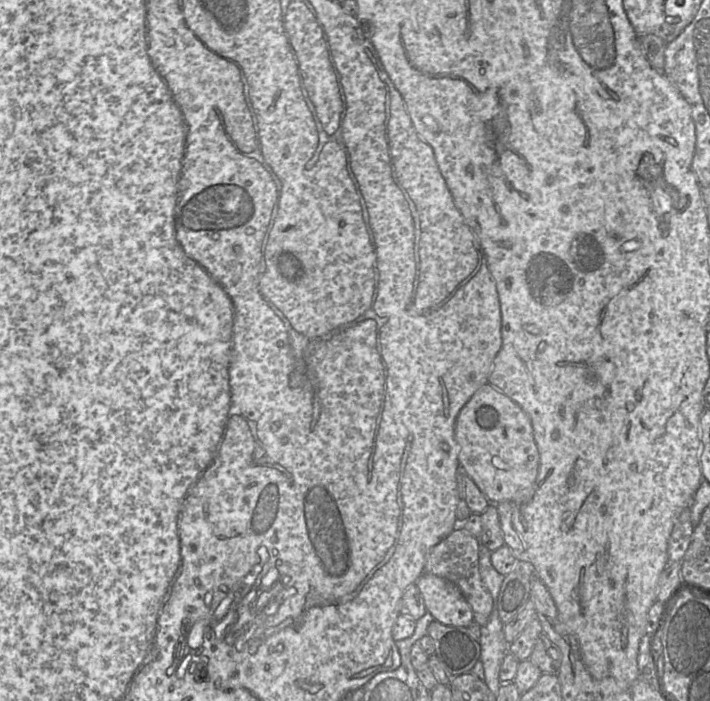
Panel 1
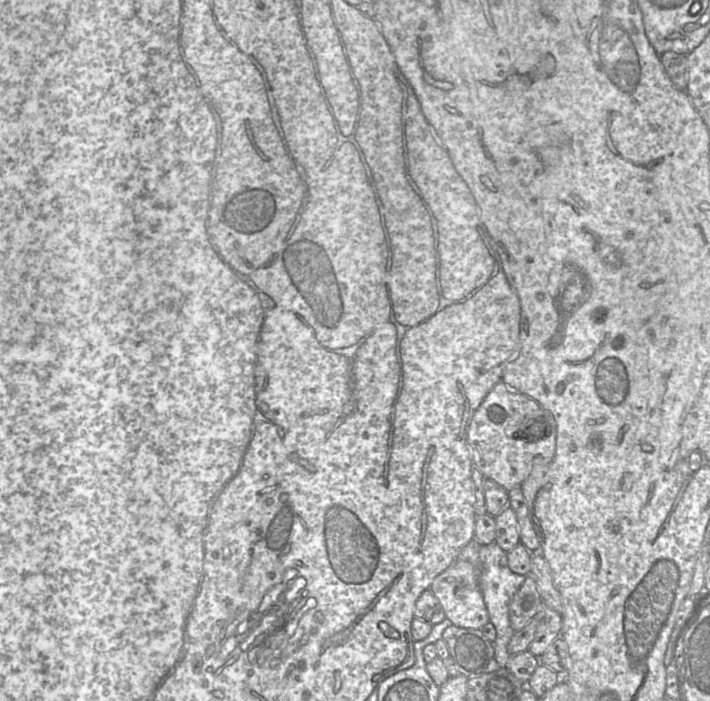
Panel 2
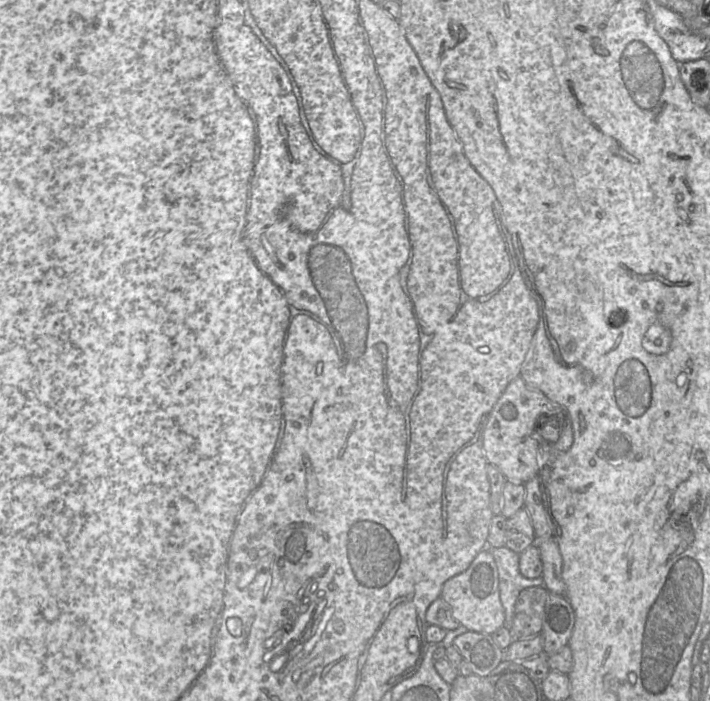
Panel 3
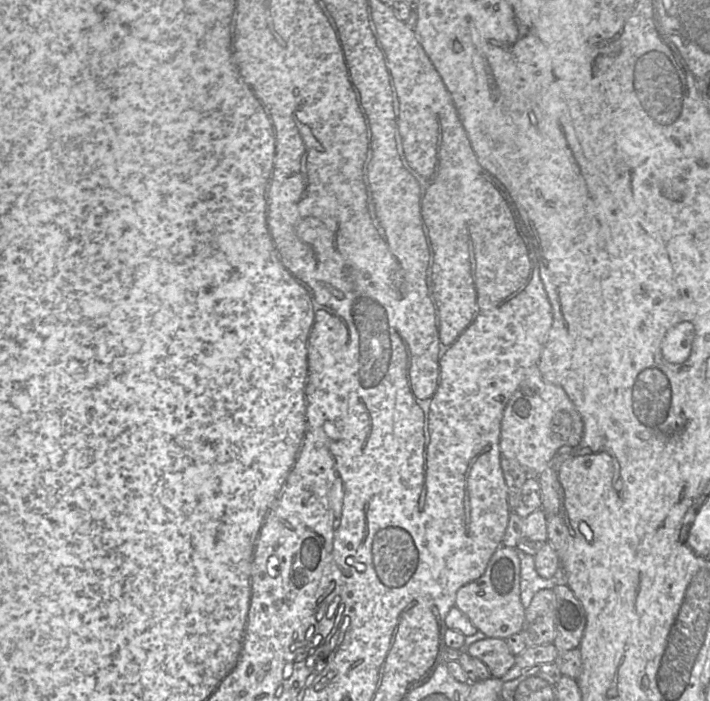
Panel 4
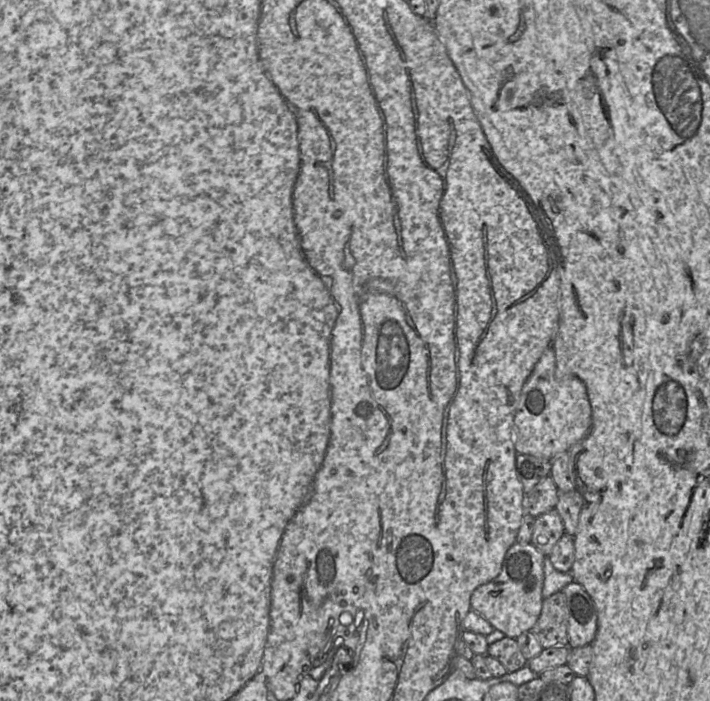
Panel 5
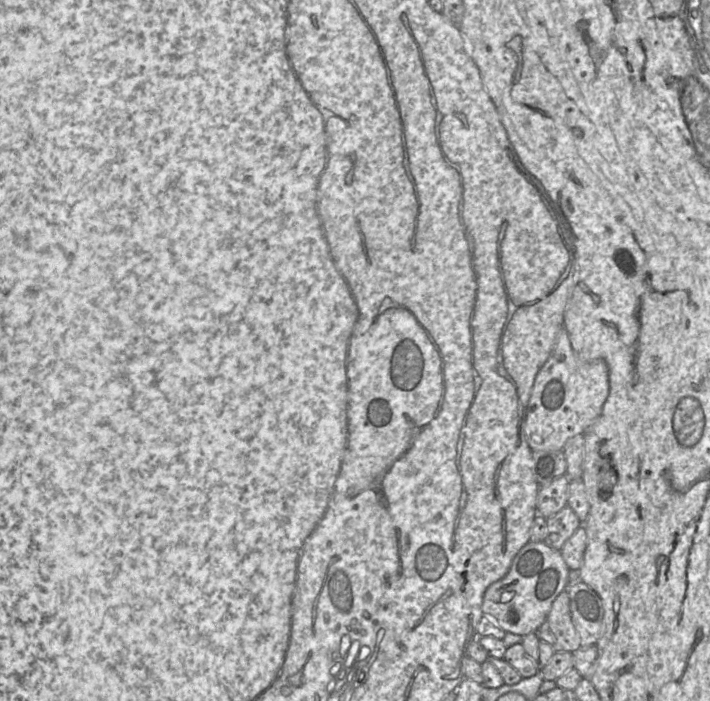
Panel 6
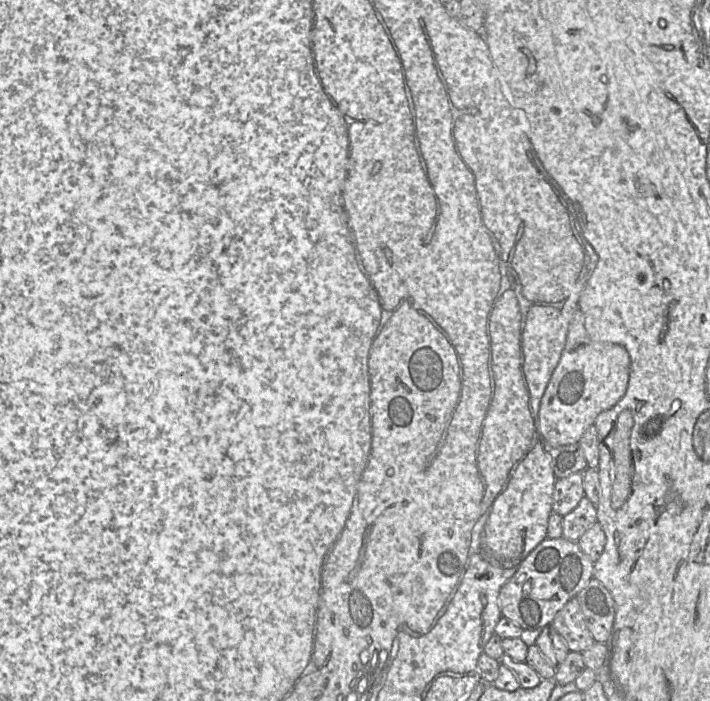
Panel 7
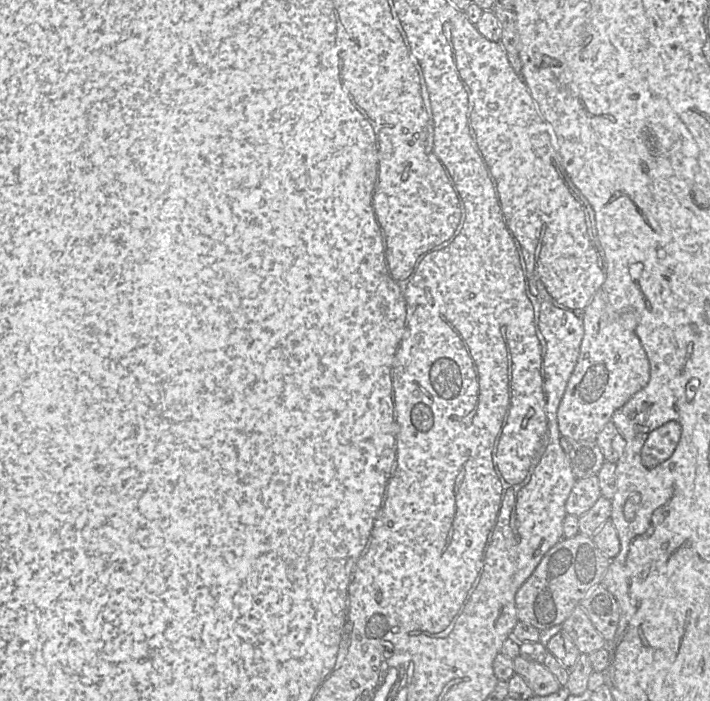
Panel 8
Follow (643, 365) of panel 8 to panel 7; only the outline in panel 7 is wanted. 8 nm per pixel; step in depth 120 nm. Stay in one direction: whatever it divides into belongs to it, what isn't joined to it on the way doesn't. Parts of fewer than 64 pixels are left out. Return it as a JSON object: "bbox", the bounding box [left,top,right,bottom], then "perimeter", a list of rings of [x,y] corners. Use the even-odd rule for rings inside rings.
{"bbox":[539,312,630,446],"perimeter":[[[580,312],[569,324],[560,361],[543,393],[539,413],[539,431],[548,446],[578,443],[597,416],[612,408],[626,393],[630,374],[630,357],[618,344],[593,341]]]}

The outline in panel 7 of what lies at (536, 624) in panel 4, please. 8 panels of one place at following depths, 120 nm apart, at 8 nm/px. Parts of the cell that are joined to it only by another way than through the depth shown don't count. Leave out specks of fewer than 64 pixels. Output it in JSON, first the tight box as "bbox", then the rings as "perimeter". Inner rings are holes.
{"bbox":[551,597,595,653],"perimeter":[[[576,597],[571,598],[556,614],[551,627],[564,638],[572,652],[582,653],[595,643]]]}

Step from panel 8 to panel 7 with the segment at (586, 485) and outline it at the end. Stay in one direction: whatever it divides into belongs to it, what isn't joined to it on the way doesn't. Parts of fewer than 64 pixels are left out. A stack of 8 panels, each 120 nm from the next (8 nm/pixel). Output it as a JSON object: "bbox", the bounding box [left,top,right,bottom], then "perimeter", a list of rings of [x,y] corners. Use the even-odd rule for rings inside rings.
{"bbox":[552,473,583,516],"perimeter":[[[582,473],[556,479],[552,495],[552,512],[565,516],[575,509],[583,497]]]}

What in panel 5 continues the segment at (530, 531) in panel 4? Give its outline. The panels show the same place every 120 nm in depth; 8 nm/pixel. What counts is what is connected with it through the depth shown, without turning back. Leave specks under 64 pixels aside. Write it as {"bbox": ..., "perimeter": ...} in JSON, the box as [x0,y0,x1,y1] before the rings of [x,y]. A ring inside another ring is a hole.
{"bbox":[530,508,564,556],"perimeter":[[[554,508],[535,518],[530,543],[542,554],[548,556],[564,533],[563,521]]]}

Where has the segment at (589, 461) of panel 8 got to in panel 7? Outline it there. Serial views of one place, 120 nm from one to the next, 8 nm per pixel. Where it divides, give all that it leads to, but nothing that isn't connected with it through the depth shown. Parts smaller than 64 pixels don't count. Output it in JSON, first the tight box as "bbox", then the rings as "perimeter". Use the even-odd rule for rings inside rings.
{"bbox":[549,443,588,479],"perimeter":[[[578,443],[549,446],[551,467],[556,479],[582,473],[588,467],[585,455]]]}

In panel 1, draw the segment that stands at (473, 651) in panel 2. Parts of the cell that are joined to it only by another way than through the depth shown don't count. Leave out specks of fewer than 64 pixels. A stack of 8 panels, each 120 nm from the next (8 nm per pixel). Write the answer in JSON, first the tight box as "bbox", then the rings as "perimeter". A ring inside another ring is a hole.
{"bbox":[427,620,481,676],"perimeter":[[[436,620],[427,628],[435,643],[435,657],[448,676],[471,673],[480,662],[481,645],[468,627],[447,626]]]}

